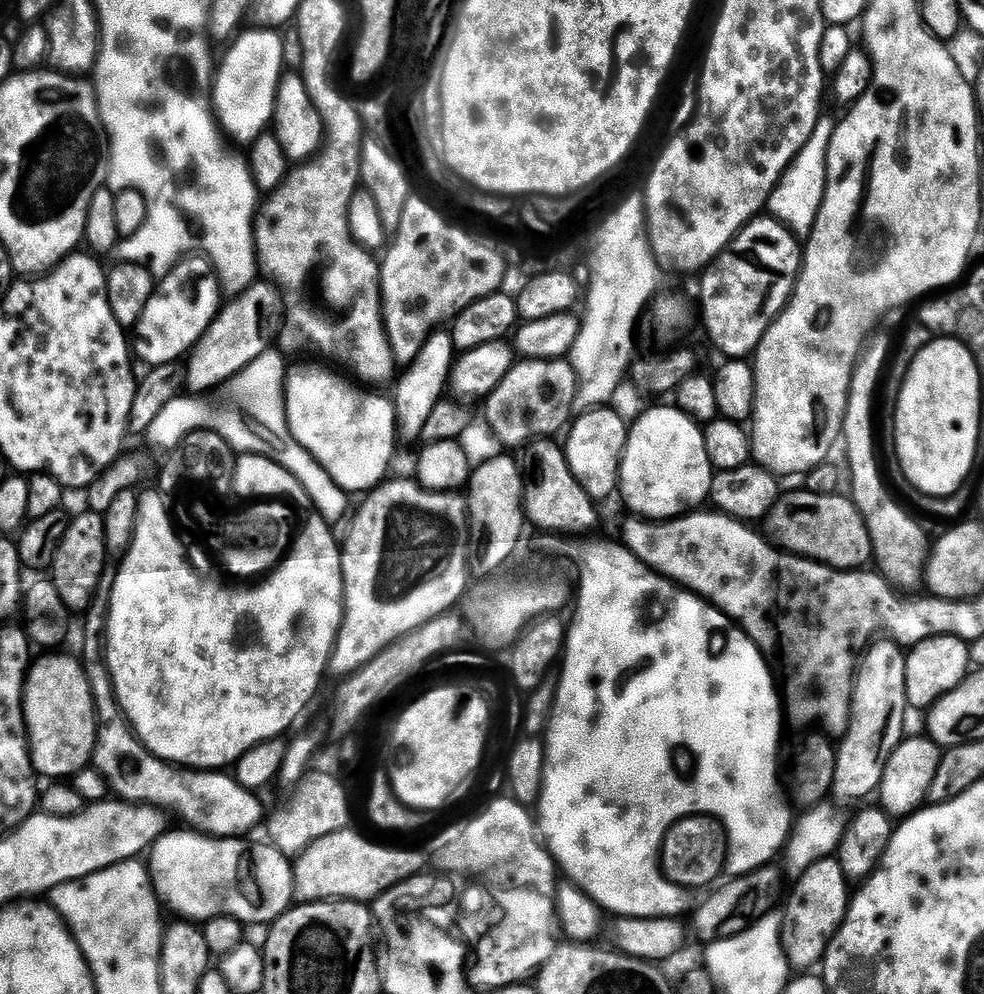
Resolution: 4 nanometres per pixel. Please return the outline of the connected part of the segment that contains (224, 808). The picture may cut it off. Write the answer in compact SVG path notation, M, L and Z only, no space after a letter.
M109 566L104 569L104 573L102 574L102 578L98 582L98 590L94 594L94 598L92 599L91 606L88 607L88 611L86 615L83 617L84 620L84 656L82 655L82 663L84 669L86 670L86 674L88 675L88 681L90 682L90 690L92 691L92 697L94 698L94 702L96 703L96 749L94 750L94 754L92 755L92 763L91 767L95 769L95 772L98 773L102 777L102 779L107 784L107 791L111 793L113 797L119 798L121 800L128 801L129 804L146 804L151 808L157 808L160 812L164 814L170 814L173 812L174 815L177 816L178 819L181 820L181 825L187 826L193 832L202 832L206 836L215 836L217 838L244 838L249 835L248 831L251 830L252 827L255 826L256 823L259 822L260 818L264 814L263 808L260 806L260 796L257 793L251 792L250 790L246 790L241 786L238 781L236 781L235 775L225 774L220 770L193 770L190 768L185 768L183 766L177 766L175 764L169 764L167 760L160 760L156 756L153 756L151 752L148 751L148 748L144 743L136 737L136 733L132 731L127 720L124 719L123 712L120 711L120 703L116 701L116 691L114 690L114 686L112 685L112 675L110 674L110 670L108 669L108 654L106 651L106 633L108 630L108 611L110 610L110 598L112 597L112 591L114 590L114 582L116 581L116 568Z

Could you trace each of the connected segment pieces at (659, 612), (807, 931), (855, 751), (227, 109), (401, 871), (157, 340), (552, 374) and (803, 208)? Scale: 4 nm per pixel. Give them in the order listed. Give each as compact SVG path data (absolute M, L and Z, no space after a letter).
M617 546L617 548L612 548L612 549L610 549L610 550L609 550L609 552L608 552L608 553L607 553L607 552L606 552L606 551L605 551L605 550L604 550L604 549L602 549L602 548L596 548L596 549L594 549L594 550L593 550L593 548L592 548L592 549L591 549L591 552L590 552L590 554L588 554L588 555L586 555L586 576L585 576L585 577L584 577L584 579L582 579L582 586L584 586L584 597L582 597L582 598L581 598L581 600L580 600L580 601L578 601L578 602L577 602L577 604L576 604L576 617L574 617L574 618L573 618L573 620L572 620L572 624L571 624L571 620L570 620L570 627L569 627L569 628L568 628L568 629L567 629L567 632L566 632L566 643L565 643L565 645L564 645L564 650L563 650L563 653L562 653L562 666L563 666L563 664L564 664L564 668L563 668L563 667L561 667L561 668L560 668L560 669L559 669L559 673L560 673L560 685L559 685L559 686L557 686L557 688L556 688L556 700L555 700L555 701L554 701L554 703L553 703L553 704L552 704L552 714L551 714L551 716L549 716L549 717L548 717L548 723L547 723L547 725L546 725L546 737L547 737L547 736L548 736L548 740L547 740L547 739L545 739L545 740L544 740L544 741L543 741L543 746L544 746L544 788L543 788L543 790L542 790L542 791L541 791L541 792L540 792L540 799L539 799L539 801L538 801L538 809L539 809L539 808L540 808L540 816L539 816L539 812L538 812L538 828L539 828L539 831L540 831L540 832L541 832L541 833L542 833L542 840L543 840L543 843L544 843L544 844L545 844L545 845L546 845L546 847L547 847L547 849L548 849L548 851L549 851L549 853L550 853L550 855L551 855L551 857L552 857L552 859L553 859L553 861L555 861L555 863L556 863L556 864L557 864L557 865L558 865L558 868L559 868L559 871L560 871L560 872L561 872L561 873L563 873L563 872L565 872L565 874L566 874L566 875L568 875L568 876L565 876L565 877L567 877L567 879L568 879L568 880L569 880L569 881L571 881L571 883L573 883L573 884L575 884L575 885L576 885L576 887L578 887L578 888L581 888L581 890L582 890L582 891L583 891L583 892L585 892L585 893L586 893L586 895L587 895L587 896L589 896L589 897L590 897L590 898L591 898L591 900L594 900L594 901L596 901L596 903L597 903L597 905L599 905L599 907L600 907L600 908L601 908L601 909L603 909L603 911L604 911L604 912L605 912L605 913L607 913L607 912L606 912L606 911L608 911L608 914L615 914L615 915L618 915L618 916L646 916L646 917L649 917L649 918L651 918L651 917L653 917L653 916L667 916L667 917L669 917L669 918L676 918L676 917L679 917L679 916L680 916L680 915L681 915L681 914L680 914L680 913L679 913L679 912L680 912L680 911L682 911L682 910L683 910L683 908L684 908L684 896L686 896L686 892L685 892L685 889L682 889L682 888L679 888L679 887L678 887L678 886L669 886L669 885L668 885L668 884L664 884L664 880L660 880L660 871L658 871L658 850L659 850L659 849L660 849L660 832L664 832L664 828L668 828L668 824L672 824L672 820L676 820L676 816L684 816L684 812L697 812L697 810L698 810L698 811L700 811L700 812L720 812L720 816L724 816L724 820L728 820L728 828L732 828L732 869L730 869L730 870L729 870L729 871L728 871L728 873L727 873L727 875L728 875L728 876L729 876L729 877L733 877L733 876L745 876L745 875L746 875L746 874L747 874L747 873L748 873L748 872L754 872L754 871L756 871L756 869L757 869L757 868L763 868L763 867L765 867L765 866L768 866L768 865L771 865L771 864L772 864L772 863L773 863L773 861L772 861L772 859L774 859L774 858L775 858L775 856L776 856L776 859L777 859L777 857L779 857L779 856L780 856L780 855L781 855L781 853L783 853L783 851L784 851L784 846L785 846L785 844L787 844L787 842L788 842L788 835L790 835L790 834L791 834L791 833L792 833L792 826L793 826L793 823L794 823L794 808L793 808L793 805L792 805L792 804L791 804L791 803L790 803L790 800L789 800L789 797L788 797L788 796L787 796L787 795L786 795L786 789L785 789L785 787L784 787L784 785L783 785L783 783L782 783L782 772L781 772L781 769L780 769L780 768L779 768L779 767L778 767L778 757L779 757L779 756L780 756L780 755L781 755L781 752L782 752L782 740L781 740L781 744L780 744L780 716L781 716L781 720L782 720L782 696L781 696L781 693L780 693L780 692L779 692L779 691L778 691L778 684L777 684L777 681L776 681L776 680L775 680L775 679L774 679L774 673L773 673L773 671L772 671L772 669L771 669L771 667L770 667L770 665L769 665L769 663L768 663L768 661L767 661L767 660L765 660L765 658L764 658L764 655L762 655L762 653L760 653L760 647L759 647L759 646L757 646L757 645L756 645L756 643L755 643L755 642L754 642L754 641L752 641L752 640L751 640L751 639L750 639L750 638L749 638L749 636L748 636L748 635L746 635L746 633L744 633L744 632L743 632L743 631L742 631L742 630L741 630L741 628L739 628L739 627L738 627L738 625L737 625L737 624L734 624L734 623L733 623L733 622L732 622L732 620L731 620L731 618L729 618L729 617L728 617L728 616L725 616L725 615L724 615L724 613L723 613L723 612L719 612L719 610L718 610L718 609L716 609L716 608L714 608L714 607L712 607L712 605L711 605L711 604L709 604L709 603L708 603L708 601L706 601L706 600L702 600L702 599L700 599L700 597L698 597L698 596L696 596L696 595L695 595L695 594L694 594L694 593L692 593L692 592L690 592L690 591L687 591L687 590L685 590L685 589L683 589L683 588L681 588L681 587L680 587L680 585L678 585L678 584L673 584L673 583L672 583L672 581L671 581L671 580L669 580L669 579L668 579L668 577L666 577L666 576L662 576L662 575L660 575L660 573L659 573L659 572L654 572L654 571L652 571L652 569L650 569L650 568L648 568L648 567L646 567L646 566L645 566L645 564L643 564L643 562L641 562L641 561L640 561L640 559L639 559L639 558L637 558L637 557L636 557L636 556L635 556L635 555L634 555L634 553L633 553L633 552L632 552L632 551L631 551L631 550L629 550L629 549L628 549L628 548L625 548L625 547L623 547L623 546Z
M839 859L819 860L810 866L795 881L788 909L783 909L780 937L784 952L793 969L812 970L824 959L824 951L834 934L842 926L850 903L850 881L845 876Z
M887 638L869 644L859 661L852 682L850 722L844 735L839 737L836 749L836 769L830 796L837 805L864 800L871 792L873 795L880 787L890 754L905 739L904 719L910 715L906 694L907 661L905 649Z
M247 30L241 31L239 35L231 41L228 53L224 56L224 61L219 61L218 67L214 72L214 83L210 93L210 103L214 109L215 119L218 121L219 127L225 132L228 131L234 139L240 144L245 144L245 146L251 146L260 136L265 135L269 131L270 125L273 123L274 117L276 115L276 95L278 94L278 86L280 85L280 77L285 71L284 66L284 41L282 39L281 33L276 30L259 30L260 32L247 32Z
M352 831L326 834L295 857L292 890L299 903L315 904L317 900L372 902L401 880L409 880L425 871L422 853L411 852L408 848L387 848Z
M189 254L157 283L142 318L134 329L134 352L148 366L183 361L204 335L222 307L222 289L211 260L203 254Z
M567 359L559 360L526 360L516 362L512 369L501 380L501 384L486 397L484 412L488 415L486 424L493 435L505 449L516 448L519 444L539 441L541 438L552 438L555 432L563 433L566 425L573 419L571 406L576 397L576 371Z
M828 114L821 115L820 121L814 126L814 134L810 134L806 146L802 146L802 150L793 158L792 165L785 170L768 199L767 215L786 225L797 238L806 238L812 233L818 210L822 210L828 181L828 151L836 125L837 121L831 120Z

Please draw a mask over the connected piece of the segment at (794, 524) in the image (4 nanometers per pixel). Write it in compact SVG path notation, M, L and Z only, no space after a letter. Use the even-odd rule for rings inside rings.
M785 491L779 503L772 508L772 515L767 517L766 525L772 533L771 539L783 551L793 556L802 556L805 560L817 560L828 568L841 570L860 570L864 563L872 560L870 530L856 509L856 503L847 495L810 494Z

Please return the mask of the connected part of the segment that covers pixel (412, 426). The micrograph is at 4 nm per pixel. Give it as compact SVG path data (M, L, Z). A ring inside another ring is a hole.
M437 330L423 344L415 362L407 365L403 371L405 374L399 377L401 380L396 388L396 396L393 395L392 398L396 409L398 432L403 439L405 436L406 439L414 440L414 442L420 440L422 426L426 426L426 421L430 419L434 406L438 406L445 395L455 361L456 349L453 346L451 333L446 330Z

